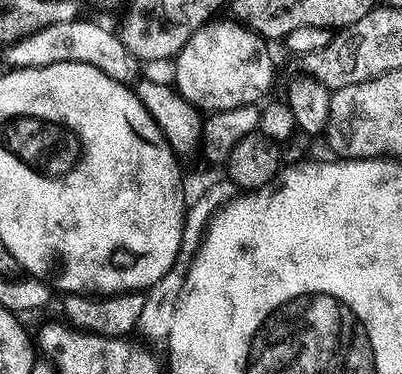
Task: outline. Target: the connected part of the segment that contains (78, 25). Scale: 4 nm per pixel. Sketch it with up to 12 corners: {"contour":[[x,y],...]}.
{"contour":[[95,21],[30,34],[20,62],[89,63],[134,86],[141,62]]}

